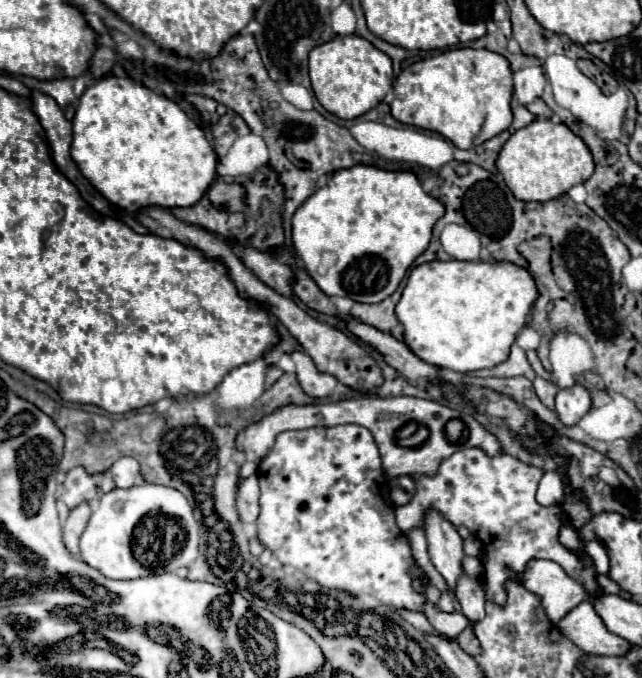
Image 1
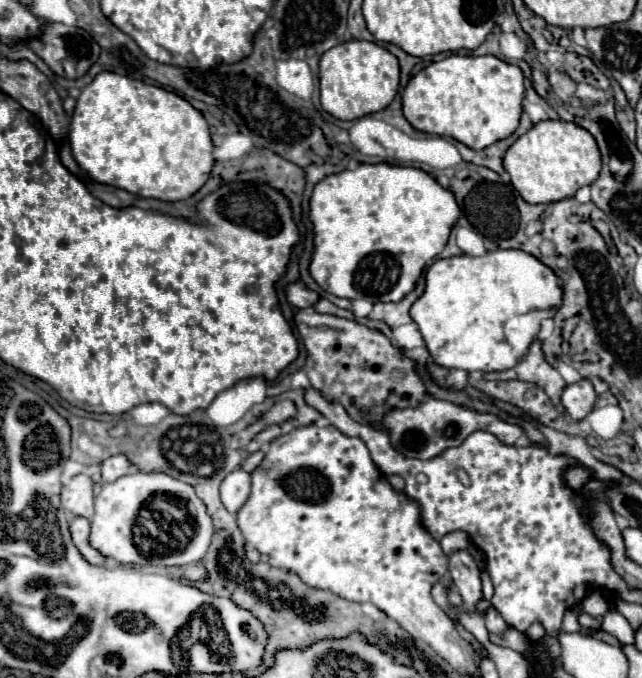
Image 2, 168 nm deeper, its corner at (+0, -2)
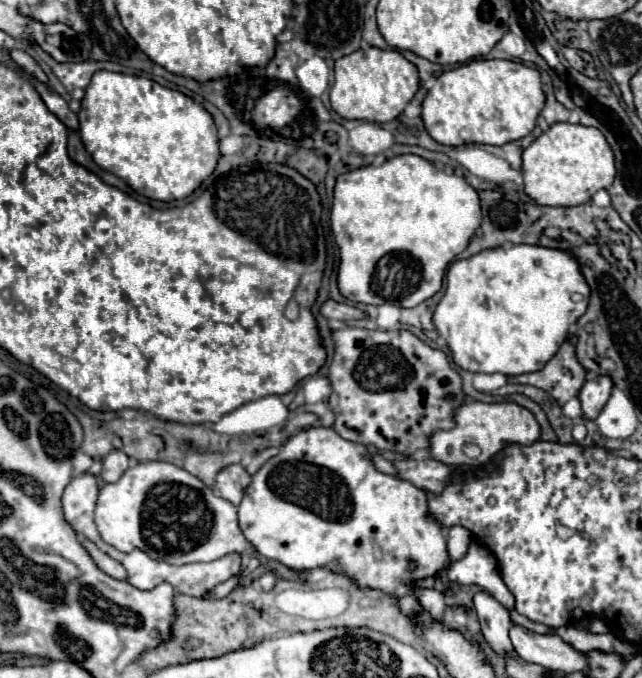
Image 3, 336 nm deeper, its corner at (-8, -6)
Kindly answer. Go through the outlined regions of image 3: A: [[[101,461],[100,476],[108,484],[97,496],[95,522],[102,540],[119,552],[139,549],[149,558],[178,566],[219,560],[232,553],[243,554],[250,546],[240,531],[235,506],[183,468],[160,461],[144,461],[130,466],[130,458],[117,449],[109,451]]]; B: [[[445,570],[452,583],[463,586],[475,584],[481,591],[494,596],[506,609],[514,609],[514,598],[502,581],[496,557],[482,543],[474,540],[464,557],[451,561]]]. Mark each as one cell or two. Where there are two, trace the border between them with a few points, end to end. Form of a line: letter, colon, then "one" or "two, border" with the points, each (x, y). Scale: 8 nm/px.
A: two, border (130, 466), (118, 479), (108, 484)
B: one

